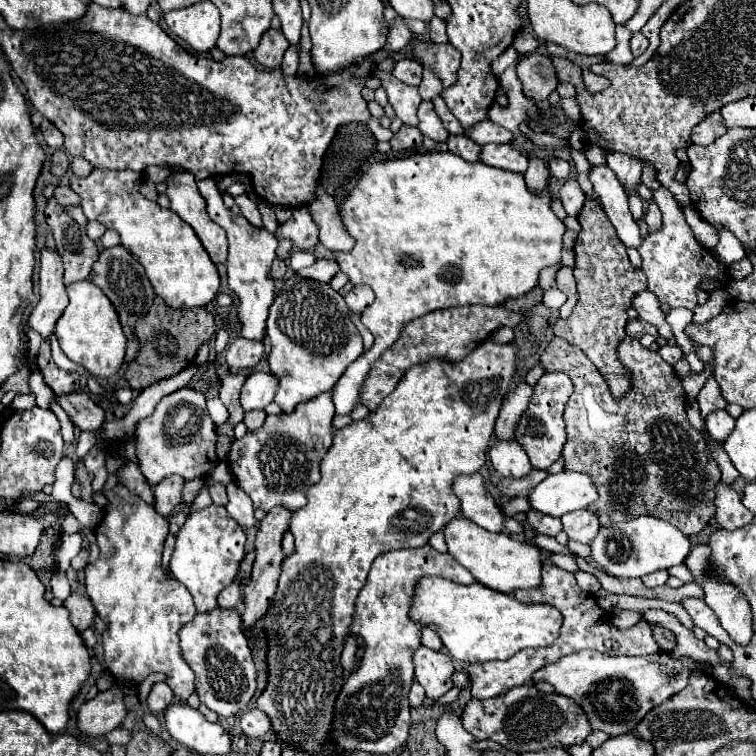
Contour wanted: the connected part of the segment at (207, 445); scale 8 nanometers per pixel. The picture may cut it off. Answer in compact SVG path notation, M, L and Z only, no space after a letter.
M182 387L162 397L156 411L138 423L136 455L140 469L152 487L168 475L182 475L186 481L190 481L194 477L206 477L212 473L218 465L216 425L208 415L206 397L192 387Z

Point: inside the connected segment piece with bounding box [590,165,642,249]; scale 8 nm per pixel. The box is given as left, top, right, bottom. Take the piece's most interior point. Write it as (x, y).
(607, 187)

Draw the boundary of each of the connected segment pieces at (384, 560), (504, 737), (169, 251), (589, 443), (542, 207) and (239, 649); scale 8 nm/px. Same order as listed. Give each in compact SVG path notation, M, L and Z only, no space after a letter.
M430 545L418 549L394 549L374 559L366 585L356 599L352 635L360 635L366 643L366 653L356 671L350 673L334 709L334 731L330 739L342 751L366 753L394 753L406 739L410 727L408 691L414 679L412 655L420 647L422 627L410 621L408 611L412 605L414 589L420 577L438 575L456 583L470 585L474 577L468 569L456 563L448 553L438 553Z
M522 685L522 687L514 687L504 695L498 695L494 699L470 699L462 711L462 723L466 727L466 731L470 731L476 739L488 739L494 741L502 747L508 747L508 751L518 751L526 753L526 751L540 751L540 749L550 749L550 747L570 747L576 743L584 743L586 737L592 733L592 727L582 711L582 707L578 707L578 703L574 703L574 713L566 713L566 699L562 695L554 695L554 693L540 693L534 685Z
M94 169L88 177L72 177L70 187L82 197L82 211L88 219L100 221L106 229L120 233L122 245L146 269L152 289L170 305L170 309L208 305L220 289L216 265L206 255L206 249L188 223L174 211L162 209L158 203L140 195L142 179L142 173L130 169Z
M556 337L540 355L544 371L562 371L574 383L574 393L570 395L564 413L568 431L568 441L562 451L564 469L586 473L590 479L594 479L594 485L598 487L598 499L590 503L588 511L598 517L600 527L636 519L640 515L654 515L678 527L686 537L696 535L708 525L716 511L714 489L720 481L718 463L712 459L702 435L686 417L686 395L672 365L668 365L658 353L644 349L634 337L626 337L620 343L618 357L632 371L632 389L620 401L610 395L606 379L578 347Z
M450 151L414 153L414 155L408 155L408 157L402 157L402 159L388 159L388 161L376 161L376 163L372 163L366 169L366 173L360 177L360 181L356 183L356 187L346 195L346 199L344 199L344 203L340 207L340 219L346 225L346 231L350 233L350 237L356 239L356 245L350 251L334 251L332 255L334 255L334 261L340 265L340 271L344 271L350 277L350 283L354 283L354 285L370 285L374 289L376 299L374 299L374 303L370 307L364 309L362 323L370 329L370 333L376 337L376 341L374 341L374 347L368 353L360 355L360 359L354 361L344 371L342 379L338 379L338 383L334 385L336 415L348 415L352 411L352 407L360 401L360 387L362 387L364 377L368 375L370 365L374 363L374 359L378 359L400 337L400 331L402 331L402 327L408 321L412 321L416 317L422 317L422 315L426 315L430 311L436 311L436 309L448 309L448 307L460 307L460 305L476 305L476 303L480 303L480 305L502 305L506 299L520 297L520 295L532 291L538 285L538 273L544 267L560 261L562 235L564 235L566 227L552 213L550 201L552 201L552 197L548 193L538 195L538 197L532 195L526 189L524 177L520 173L510 173L510 171L504 171L504 169L494 169L490 165L484 165L482 161L468 163L462 157L452 155Z
M216 607L214 611L198 613L182 627L180 647L186 663L196 673L196 691L204 705L220 717L232 717L248 705L256 693L256 667L236 609Z

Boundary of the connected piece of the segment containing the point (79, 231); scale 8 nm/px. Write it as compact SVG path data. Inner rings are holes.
M54 197L48 199L46 205L46 223L54 233L56 251L64 261L64 283L70 285L74 281L86 279L94 261L98 259L96 243Z

